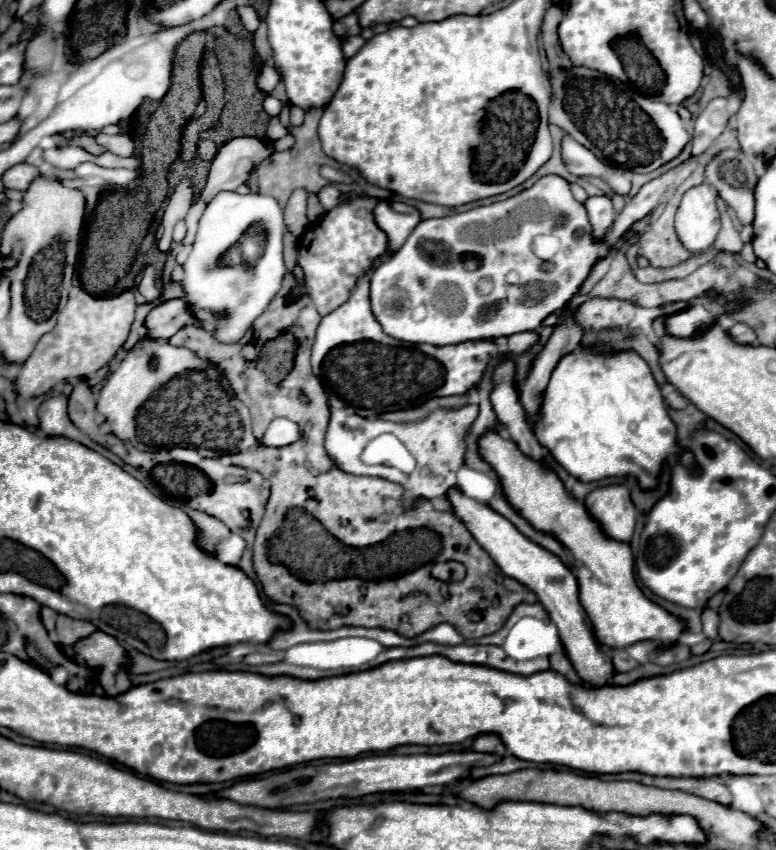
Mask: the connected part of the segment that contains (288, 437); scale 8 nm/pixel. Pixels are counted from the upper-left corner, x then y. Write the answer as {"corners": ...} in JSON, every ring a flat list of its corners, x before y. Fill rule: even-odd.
{"corners":[[279,418,270,423,262,439,254,437,254,447,256,445,280,447,280,445,290,445,296,439,300,439,300,427,298,427,298,423,285,418]]}

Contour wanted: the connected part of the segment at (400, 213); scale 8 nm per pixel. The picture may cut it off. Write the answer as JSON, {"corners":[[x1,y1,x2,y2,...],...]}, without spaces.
{"corners":[[380,200,373,214,376,225,388,235,388,251,374,263,376,267,378,263,386,261,394,251,398,251,404,245,412,229,420,223,420,213,408,203,400,203,400,201,391,203,388,200]]}

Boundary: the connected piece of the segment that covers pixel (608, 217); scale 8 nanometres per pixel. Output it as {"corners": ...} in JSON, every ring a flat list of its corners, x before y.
{"corners":[[592,195,584,201,584,207,588,211,588,219,594,227,594,235,596,237,604,237,606,229,612,225,616,211,612,207,612,199,610,195]]}

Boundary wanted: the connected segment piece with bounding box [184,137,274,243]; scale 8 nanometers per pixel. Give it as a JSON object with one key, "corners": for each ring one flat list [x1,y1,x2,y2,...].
{"corners":[[238,137,238,139,232,139,228,141,216,155,216,159,212,161,212,169,210,169,210,175,208,175,208,181,206,181,206,187,202,189,202,193,198,195,198,199,192,203,188,215,186,215,186,227,188,227,188,233,186,233,186,239,184,243,192,243,194,241,194,235,196,235,196,229,198,229,198,219,202,215,202,211,206,209,206,205,220,193,220,191,234,191,238,185,246,183,252,167,256,167,262,159,270,157,272,155,272,147,270,145,264,145,260,139,254,139,254,137]]}

